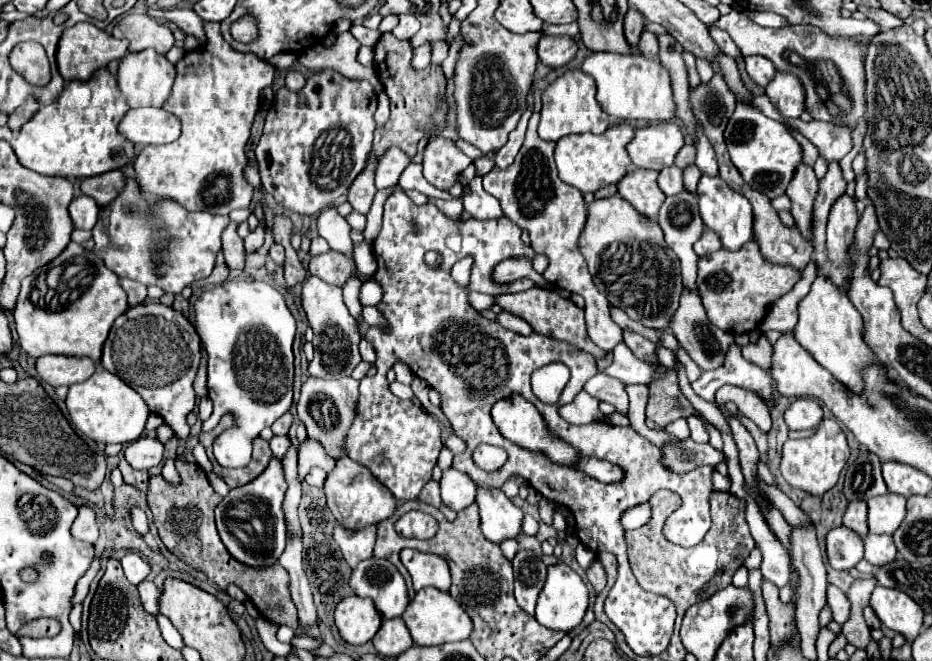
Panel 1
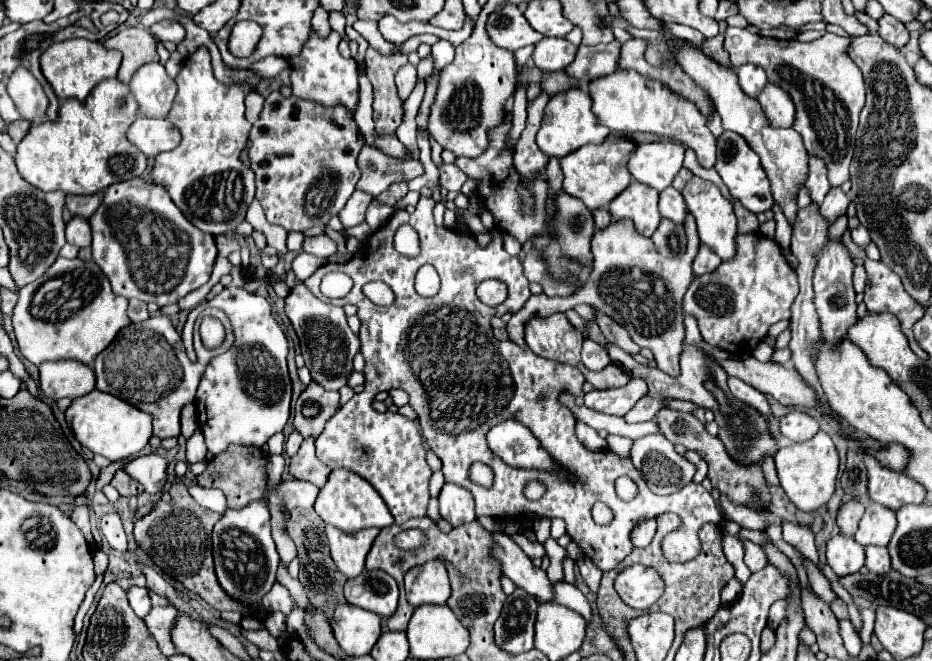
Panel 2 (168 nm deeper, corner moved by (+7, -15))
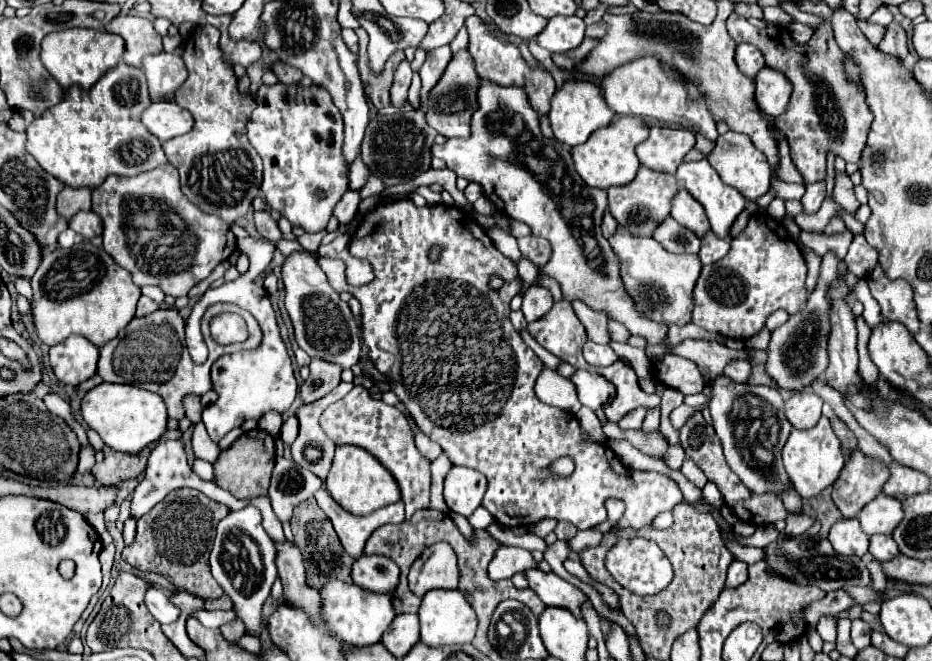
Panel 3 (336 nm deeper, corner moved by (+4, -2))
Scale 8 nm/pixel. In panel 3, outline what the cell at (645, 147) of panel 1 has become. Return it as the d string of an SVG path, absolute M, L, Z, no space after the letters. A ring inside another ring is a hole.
M652 127L650 137L636 147L636 155L640 163L652 171L674 173L694 143L696 137L688 129Z

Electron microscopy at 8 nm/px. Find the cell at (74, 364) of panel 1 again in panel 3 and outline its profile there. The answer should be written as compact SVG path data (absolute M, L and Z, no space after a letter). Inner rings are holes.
M72 335L64 343L50 347L50 365L60 383L80 385L96 375L98 347L80 335Z

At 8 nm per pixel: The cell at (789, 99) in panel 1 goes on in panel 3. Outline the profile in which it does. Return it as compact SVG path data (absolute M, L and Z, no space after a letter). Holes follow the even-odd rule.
M770 67L760 69L754 77L754 85L756 85L756 103L762 113L778 117L786 111L792 85L788 83L788 79L784 79L784 75L780 75L780 71Z

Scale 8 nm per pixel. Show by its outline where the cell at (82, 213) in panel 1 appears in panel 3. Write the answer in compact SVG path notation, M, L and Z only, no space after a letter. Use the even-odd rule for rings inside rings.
M80 211L70 219L70 229L78 231L86 239L92 239L96 235L102 235L102 219L94 211Z

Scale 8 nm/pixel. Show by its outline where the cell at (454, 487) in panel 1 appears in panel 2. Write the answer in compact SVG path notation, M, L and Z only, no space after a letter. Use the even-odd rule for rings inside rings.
M445 484L439 492L439 512L451 526L461 526L475 520L475 502L469 490Z

